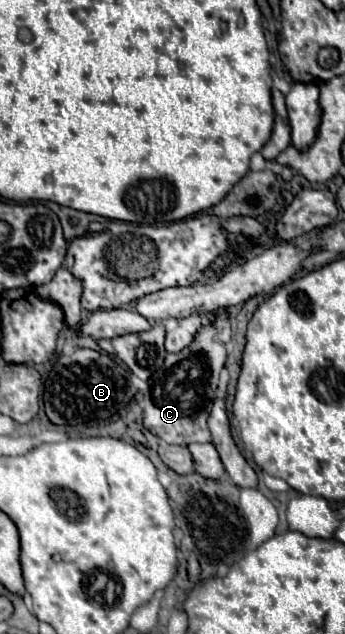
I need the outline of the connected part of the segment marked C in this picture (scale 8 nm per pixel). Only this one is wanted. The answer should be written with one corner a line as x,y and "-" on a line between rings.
225,315
217,317
213,325
205,327
197,333
191,347
183,349
181,353
167,355
165,363
159,371
155,371
149,379
149,391
143,399
145,409
145,427
161,437
163,441
171,445
183,445
189,443
209,443
211,433
207,427
207,417
213,407
213,399
217,395
219,375
227,359
225,343
231,339
229,319

